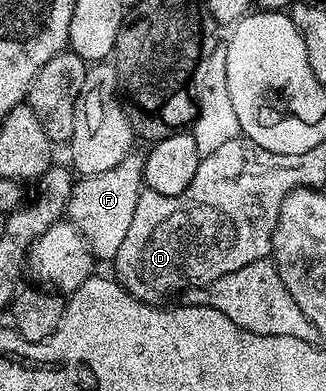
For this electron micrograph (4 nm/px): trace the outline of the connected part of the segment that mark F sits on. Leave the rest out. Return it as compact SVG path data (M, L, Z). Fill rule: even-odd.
M127 156L121 166L104 174L79 179L70 189L64 216L74 223L73 231L84 241L91 257L113 261L120 250L120 242L124 242L128 234L128 226L132 226L140 191L140 173L144 168L143 161L137 160L136 156Z

